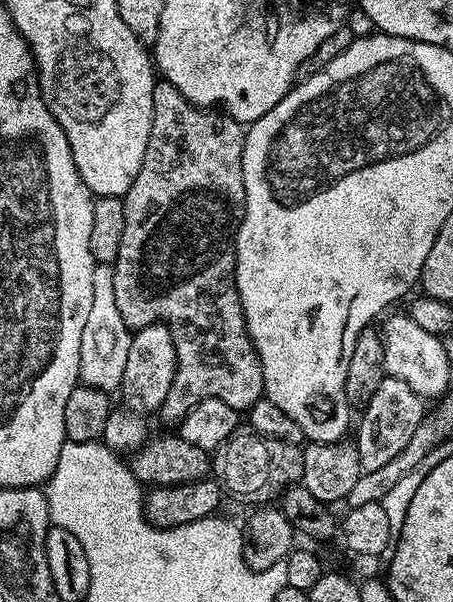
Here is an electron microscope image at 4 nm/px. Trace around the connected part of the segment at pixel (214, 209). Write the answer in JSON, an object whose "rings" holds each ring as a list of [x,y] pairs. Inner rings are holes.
{"rings":[[[159,79],[152,90],[152,130],[148,134],[148,150],[144,150],[144,162],[140,162],[140,174],[136,174],[136,182],[127,190],[124,197],[124,238],[120,242],[120,254],[112,265],[114,269],[114,289],[116,290],[116,310],[120,310],[120,318],[124,318],[131,330],[137,330],[153,324],[164,324],[169,328],[174,345],[176,346],[176,374],[172,382],[172,390],[168,398],[164,398],[160,415],[168,423],[177,425],[200,402],[208,398],[223,400],[239,412],[245,413],[264,396],[264,378],[258,352],[254,349],[252,338],[246,329],[244,310],[240,302],[240,294],[236,286],[236,254],[234,253],[234,239],[238,227],[242,224],[242,212],[246,208],[244,202],[244,174],[242,173],[242,155],[246,134],[243,125],[238,124],[221,110],[198,108],[176,86],[167,80]]]}

